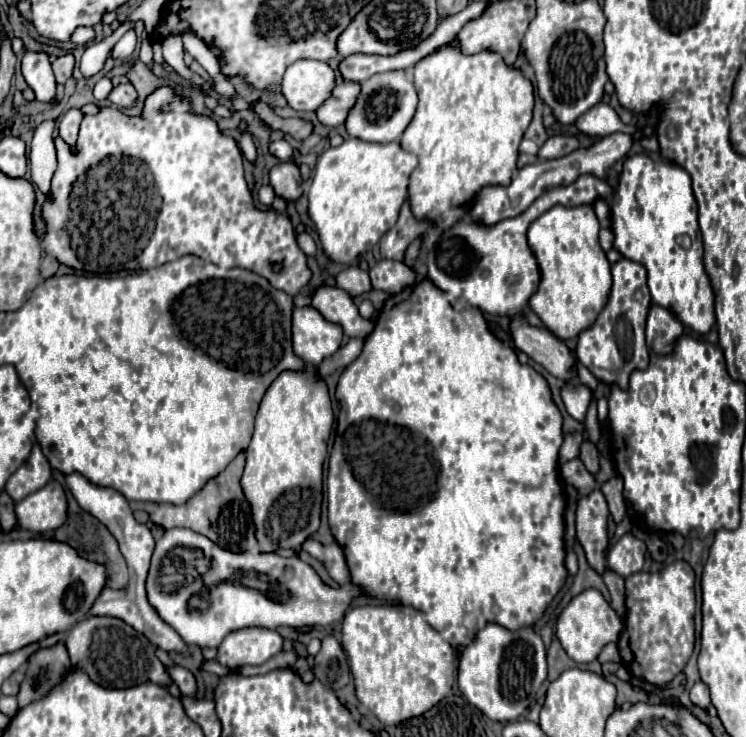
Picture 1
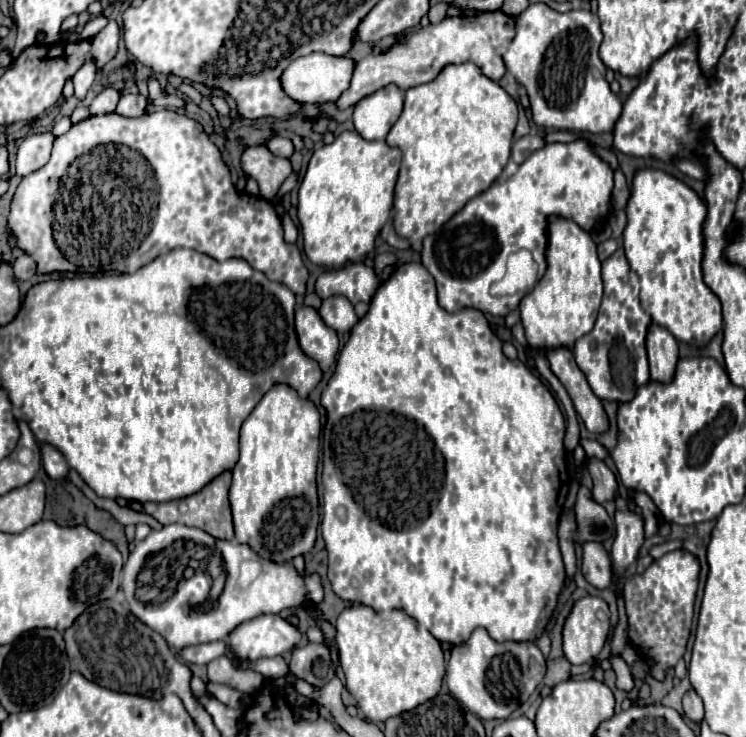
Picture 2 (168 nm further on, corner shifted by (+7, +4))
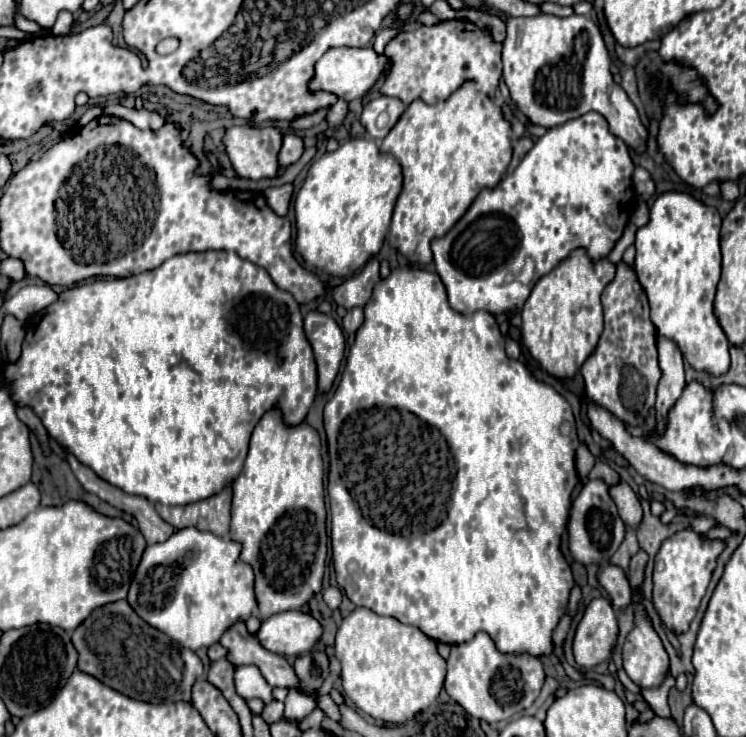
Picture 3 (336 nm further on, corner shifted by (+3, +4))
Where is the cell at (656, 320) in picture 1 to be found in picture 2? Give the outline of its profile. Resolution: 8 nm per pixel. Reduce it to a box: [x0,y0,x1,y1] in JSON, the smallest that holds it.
[647,325,679,383]

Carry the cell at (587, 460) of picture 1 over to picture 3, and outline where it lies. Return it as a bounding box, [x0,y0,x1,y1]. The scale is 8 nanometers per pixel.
[609,481,643,529]

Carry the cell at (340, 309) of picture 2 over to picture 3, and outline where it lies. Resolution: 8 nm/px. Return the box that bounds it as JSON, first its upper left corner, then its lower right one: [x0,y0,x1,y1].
[341,307,363,333]

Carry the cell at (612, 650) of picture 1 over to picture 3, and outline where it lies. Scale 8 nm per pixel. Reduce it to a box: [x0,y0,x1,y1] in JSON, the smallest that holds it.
[641,675,675,717]

